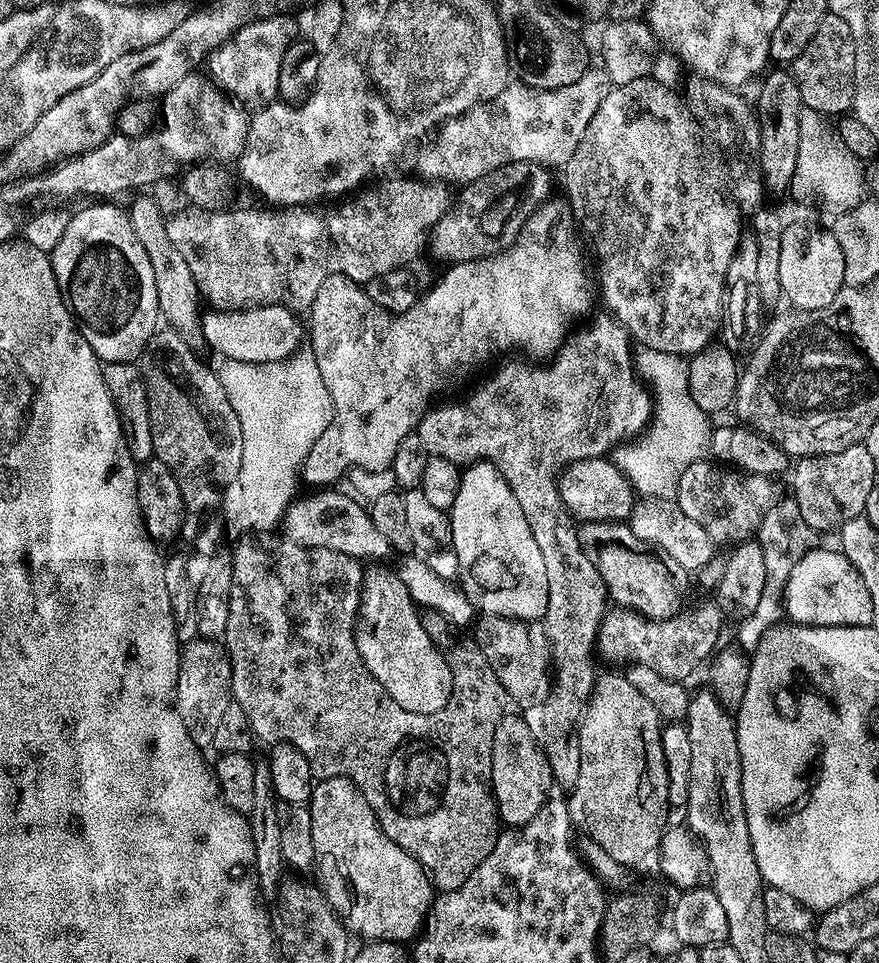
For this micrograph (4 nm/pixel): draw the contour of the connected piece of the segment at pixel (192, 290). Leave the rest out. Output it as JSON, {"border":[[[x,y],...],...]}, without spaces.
{"border":[[[140,194],[132,205],[127,205],[126,211],[130,218],[130,226],[134,226],[134,234],[138,242],[142,242],[142,250],[146,250],[146,258],[150,258],[150,266],[154,269],[154,290],[158,290],[160,315],[163,323],[171,331],[179,332],[185,338],[192,338],[200,332],[202,319],[202,297],[194,278],[190,274],[190,266],[178,254],[174,242],[170,242],[170,234],[166,234],[166,216],[160,213],[152,194]]]}

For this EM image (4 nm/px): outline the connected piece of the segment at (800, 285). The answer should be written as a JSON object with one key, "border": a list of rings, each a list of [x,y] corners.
{"border":[[[788,224],[782,234],[782,254],[778,254],[778,282],[785,301],[789,300],[793,309],[822,310],[834,302],[834,298],[845,287],[843,272],[843,250],[832,230],[827,227],[815,228],[812,224]]]}

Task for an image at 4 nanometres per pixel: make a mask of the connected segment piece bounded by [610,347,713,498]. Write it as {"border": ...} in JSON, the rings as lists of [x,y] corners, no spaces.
{"border":[[[645,347],[635,353],[634,367],[639,379],[650,389],[654,401],[652,418],[637,444],[621,443],[610,459],[641,497],[671,497],[678,486],[678,478],[682,478],[682,470],[709,451],[713,425],[708,424],[709,413],[699,409],[688,393],[688,363],[683,356]]]}

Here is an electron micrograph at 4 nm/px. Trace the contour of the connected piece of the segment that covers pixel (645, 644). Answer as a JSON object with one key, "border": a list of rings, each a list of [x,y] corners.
{"border":[[[708,598],[697,608],[690,608],[669,620],[646,620],[630,608],[609,607],[596,635],[599,659],[601,656],[612,664],[623,666],[646,666],[654,670],[654,674],[662,674],[662,678],[687,681],[687,676],[717,651],[720,631],[726,625],[726,617],[715,599]]]}

